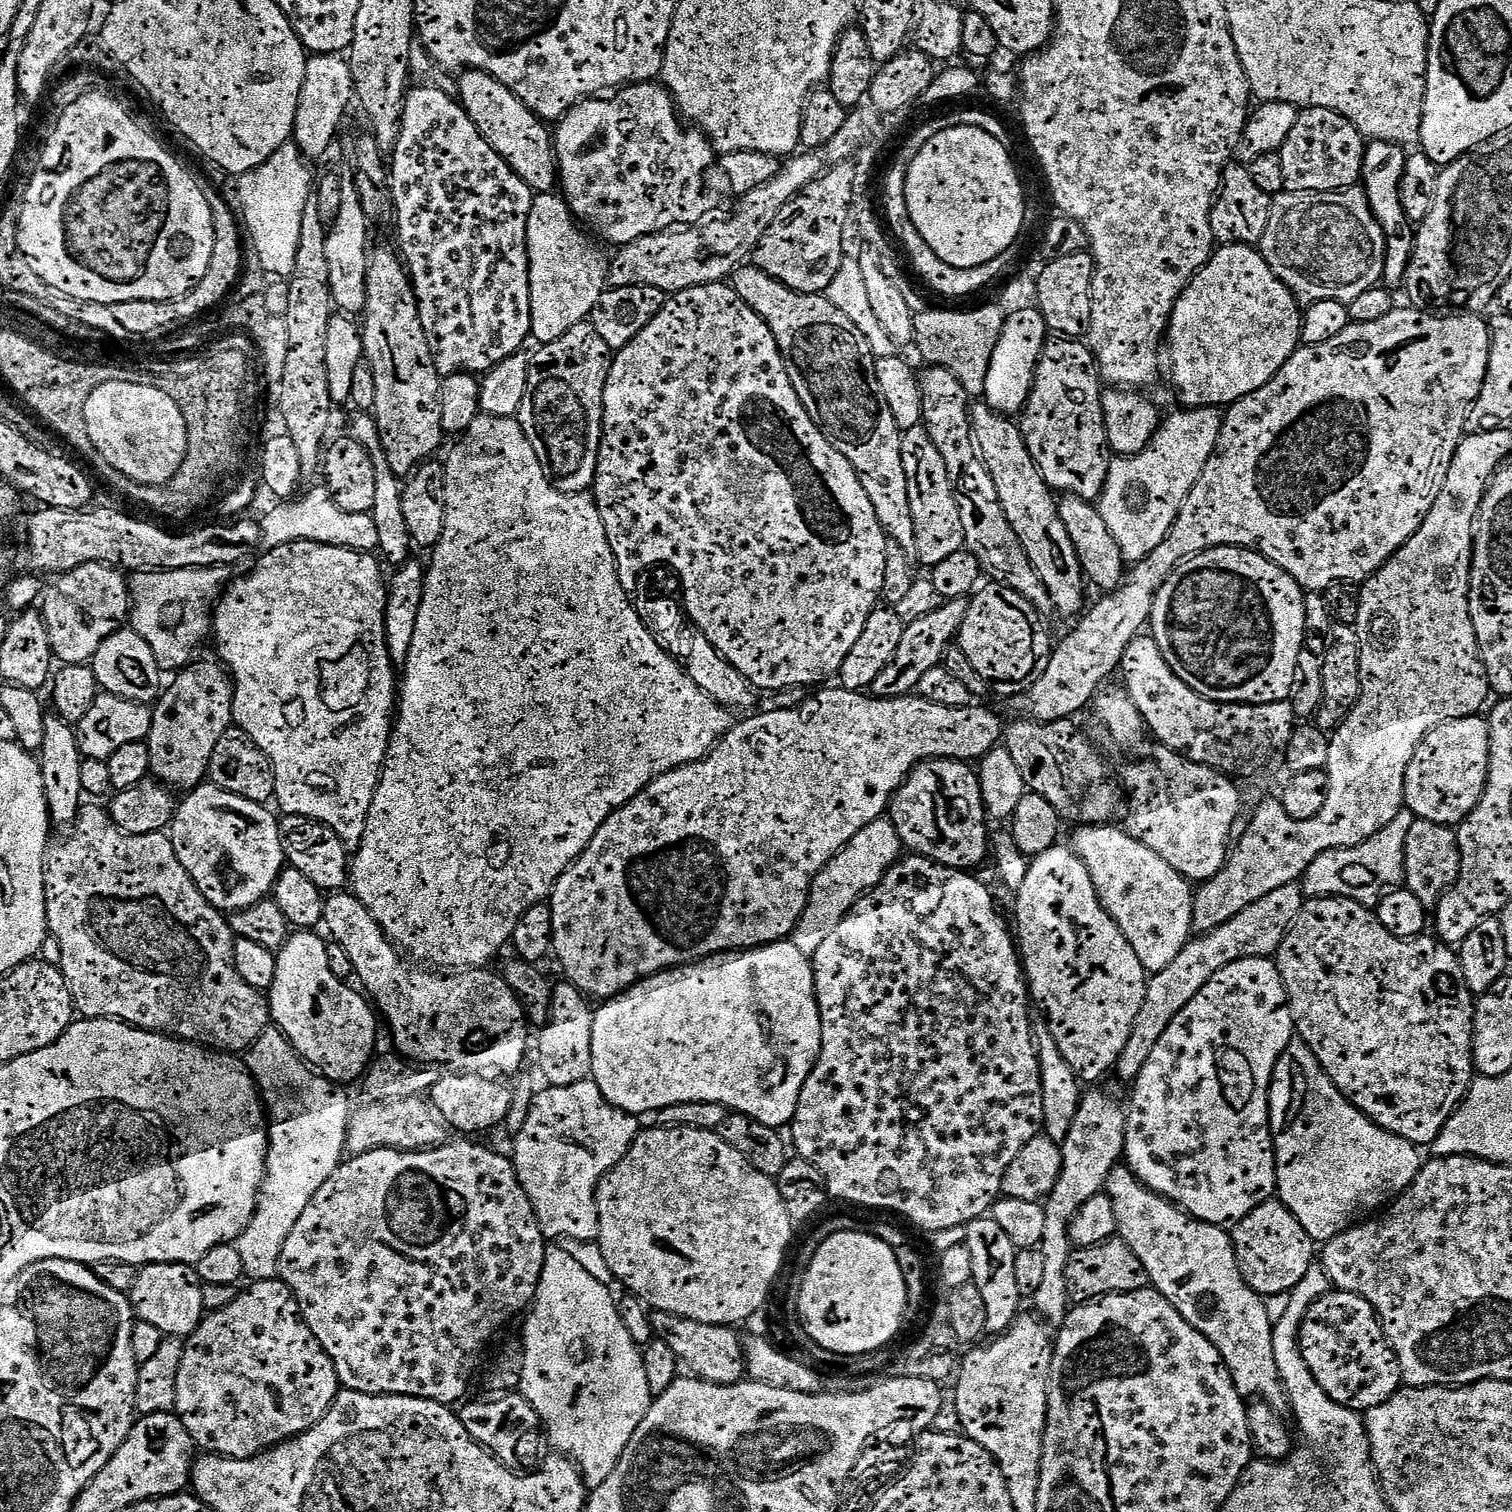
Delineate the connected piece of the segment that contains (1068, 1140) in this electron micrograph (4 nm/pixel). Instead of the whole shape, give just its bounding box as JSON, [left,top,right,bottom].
[1034,1087,1126,1318]

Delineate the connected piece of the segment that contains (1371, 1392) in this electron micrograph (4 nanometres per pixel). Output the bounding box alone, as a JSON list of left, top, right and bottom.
[1300,1290,1401,1413]

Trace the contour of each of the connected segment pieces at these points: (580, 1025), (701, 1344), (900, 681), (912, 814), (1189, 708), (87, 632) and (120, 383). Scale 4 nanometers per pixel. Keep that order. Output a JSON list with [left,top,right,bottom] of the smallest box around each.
[[540,982,593,1088],[652,1311,746,1384],[871,598,968,698],[890,758,990,870],[1119,634,1298,778],[42,564,130,665],[90,378,188,486]]

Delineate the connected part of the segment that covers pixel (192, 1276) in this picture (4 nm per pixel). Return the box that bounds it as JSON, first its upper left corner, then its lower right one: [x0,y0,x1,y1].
[130,1264,206,1338]

